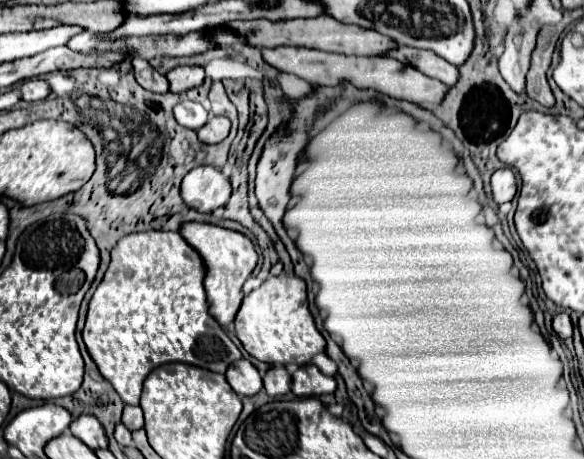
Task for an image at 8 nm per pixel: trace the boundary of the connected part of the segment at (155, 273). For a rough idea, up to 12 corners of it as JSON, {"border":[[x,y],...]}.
{"border":[[177,231],[119,239],[83,341],[127,405],[241,357]]}

